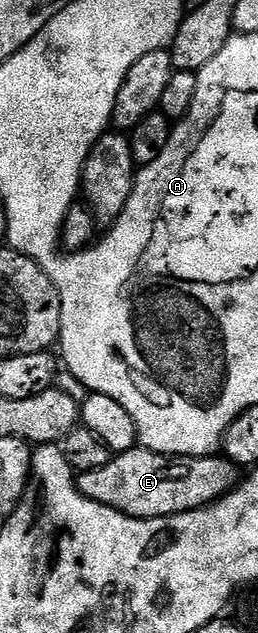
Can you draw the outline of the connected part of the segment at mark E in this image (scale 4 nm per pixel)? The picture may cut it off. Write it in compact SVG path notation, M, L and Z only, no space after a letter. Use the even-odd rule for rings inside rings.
M136 447L112 456L105 467L97 467L97 471L85 471L78 474L79 490L89 499L102 505L108 505L123 513L127 517L153 519L154 517L168 517L185 511L200 509L212 505L219 497L231 492L240 480L240 470L222 455L208 455L205 457L167 457L163 453L154 453L152 449Z

